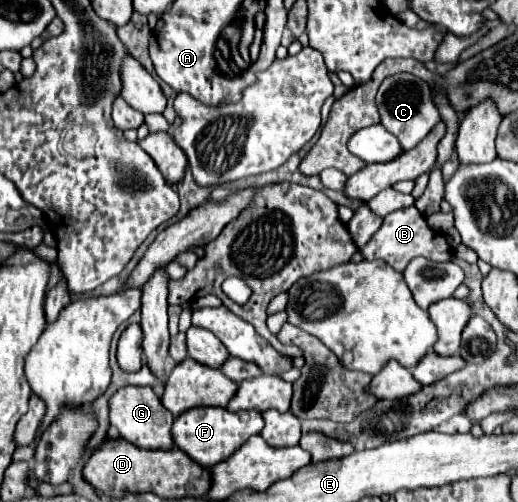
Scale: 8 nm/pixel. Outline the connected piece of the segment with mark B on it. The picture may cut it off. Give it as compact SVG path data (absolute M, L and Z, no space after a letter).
M408 206L408 208L400 208L392 214L388 214L384 218L384 224L382 228L372 236L372 240L360 248L360 252L364 254L366 260L384 260L386 264L390 264L396 272L402 272L406 268L406 262L410 262L410 258L414 256L424 256L428 260L438 260L438 262L446 262L450 260L450 254L452 254L452 248L448 246L444 234L440 232L434 232L424 216L416 210L416 206Z

